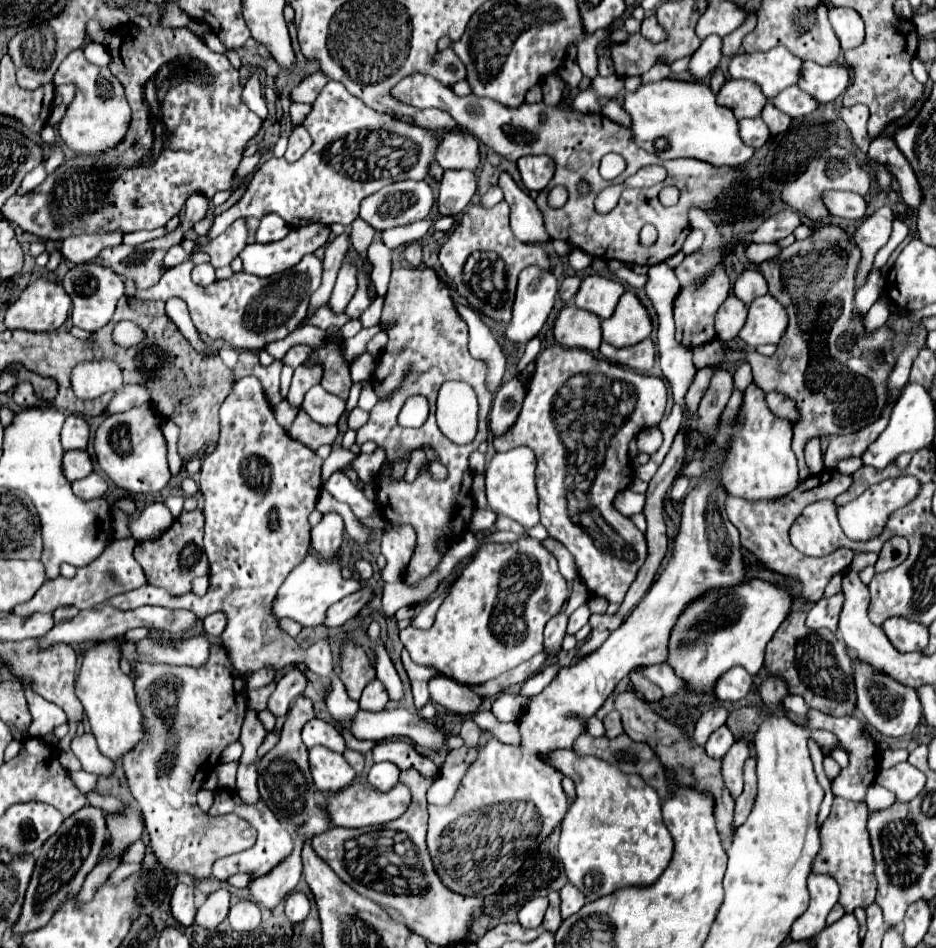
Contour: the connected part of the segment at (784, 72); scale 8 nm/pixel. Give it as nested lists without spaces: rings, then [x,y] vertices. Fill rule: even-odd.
[[[777,46],[761,54],[739,52],[729,60],[731,78],[755,82],[767,98],[775,98],[781,90],[793,86],[801,74],[803,60],[789,50]]]

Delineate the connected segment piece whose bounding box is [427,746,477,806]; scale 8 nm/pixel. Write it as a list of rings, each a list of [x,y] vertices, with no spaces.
[[[459,748],[459,750],[451,750],[445,758],[445,764],[439,772],[437,782],[429,788],[427,792],[427,800],[429,804],[437,804],[437,806],[445,806],[453,800],[453,794],[457,792],[457,786],[469,766],[471,760],[477,758],[477,748]]]

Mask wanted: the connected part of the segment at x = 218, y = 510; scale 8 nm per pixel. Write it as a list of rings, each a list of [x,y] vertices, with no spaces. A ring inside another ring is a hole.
[[[253,376],[241,378],[231,396],[223,402],[219,410],[221,418],[221,436],[217,448],[205,458],[201,472],[199,472],[199,488],[203,494],[203,514],[205,514],[205,554],[209,560],[209,588],[203,598],[192,599],[192,594],[172,596],[165,589],[145,585],[113,596],[105,604],[97,604],[95,610],[103,606],[113,606],[117,610],[133,610],[141,606],[161,606],[172,610],[188,609],[201,619],[214,612],[223,612],[227,616],[227,628],[221,634],[223,646],[229,650],[233,666],[245,674],[249,670],[259,670],[263,666],[275,666],[275,670],[289,666],[289,664],[305,664],[311,672],[321,678],[333,682],[333,686],[341,684],[339,676],[333,668],[333,654],[329,648],[329,638],[317,640],[307,652],[299,648],[299,644],[279,628],[279,620],[273,618],[271,606],[281,588],[281,582],[289,576],[289,572],[301,564],[309,550],[309,514],[315,510],[315,502],[321,492],[321,464],[323,460],[303,446],[301,442],[293,440],[275,420],[273,410],[263,394],[261,382]]]

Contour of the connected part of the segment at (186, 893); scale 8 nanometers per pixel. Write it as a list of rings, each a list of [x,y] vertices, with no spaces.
[[[177,884],[171,896],[171,914],[181,926],[191,926],[195,918],[195,904],[193,904],[193,886]]]

